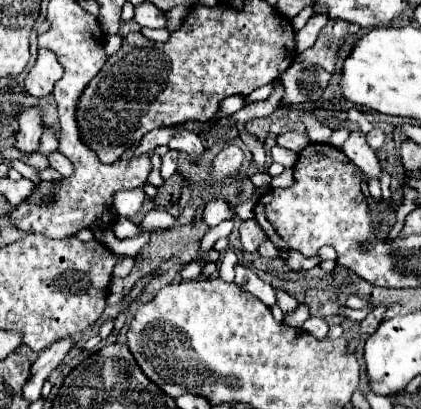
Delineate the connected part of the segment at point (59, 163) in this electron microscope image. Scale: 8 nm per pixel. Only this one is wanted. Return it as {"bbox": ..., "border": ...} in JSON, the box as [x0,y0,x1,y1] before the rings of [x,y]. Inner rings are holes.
{"bbox":[48,151,73,178],"border":[[[55,151],[48,155],[50,167],[57,170],[64,178],[68,178],[73,174],[73,165],[62,154]]]}

